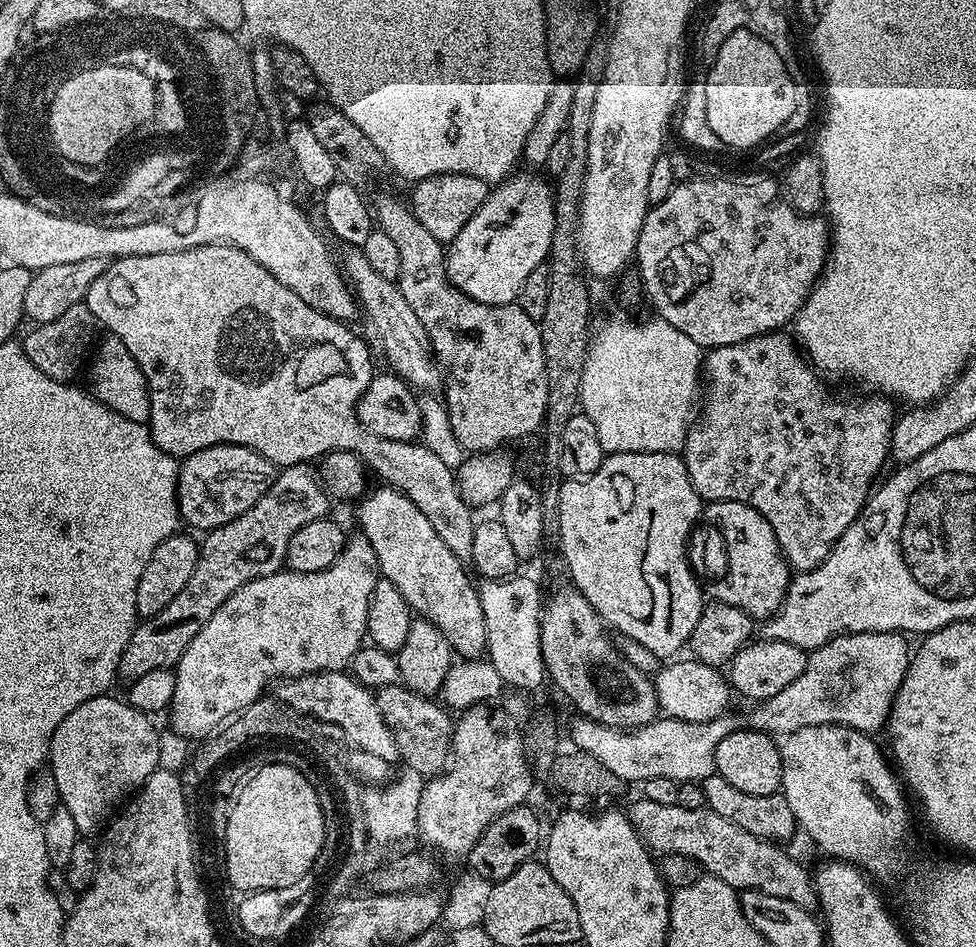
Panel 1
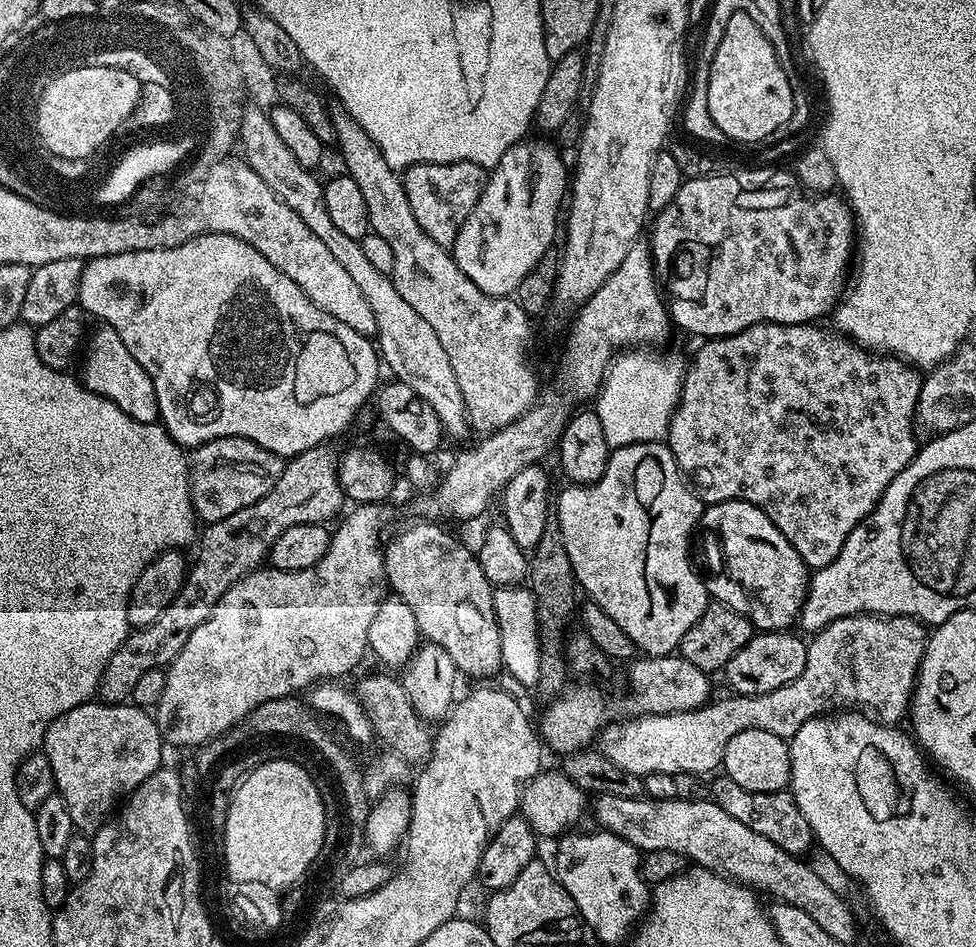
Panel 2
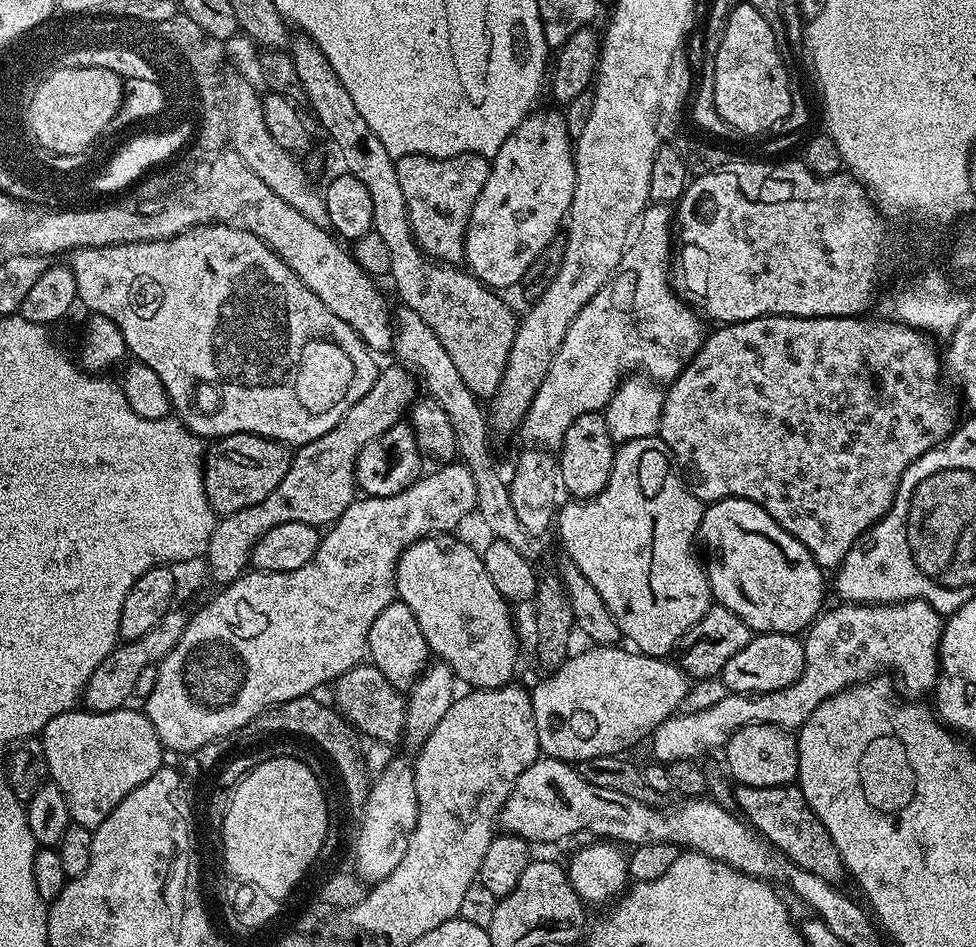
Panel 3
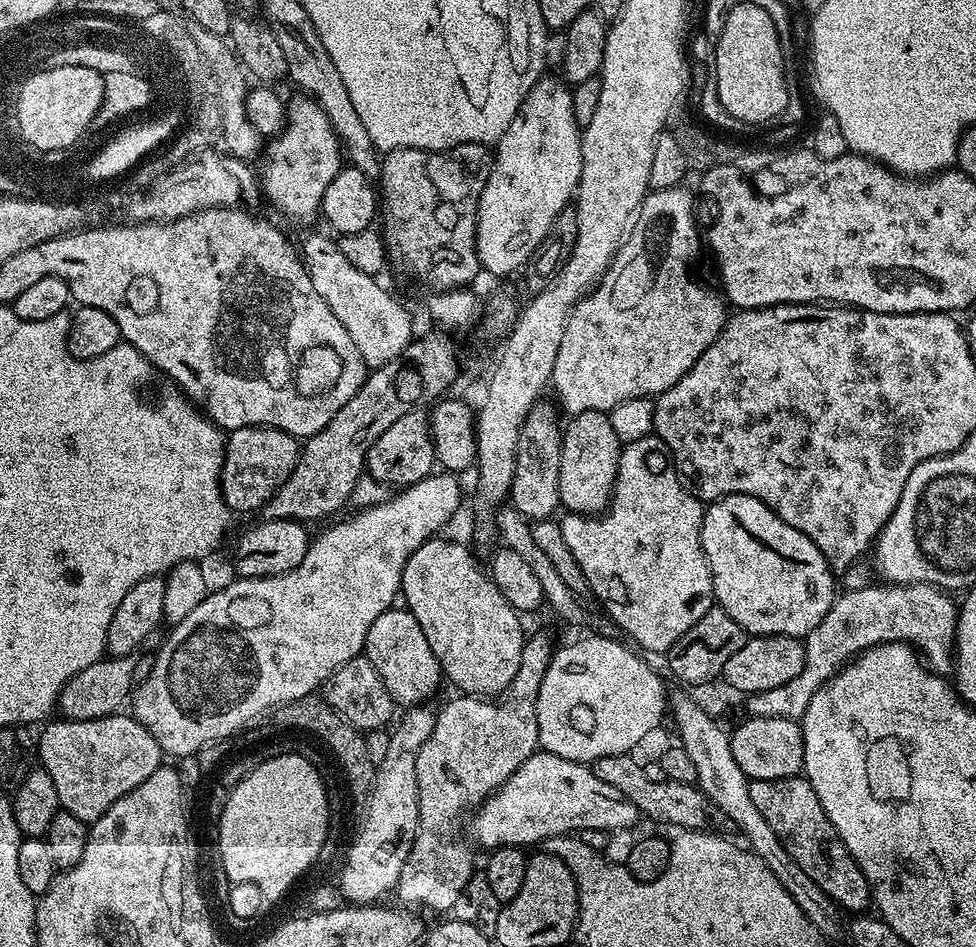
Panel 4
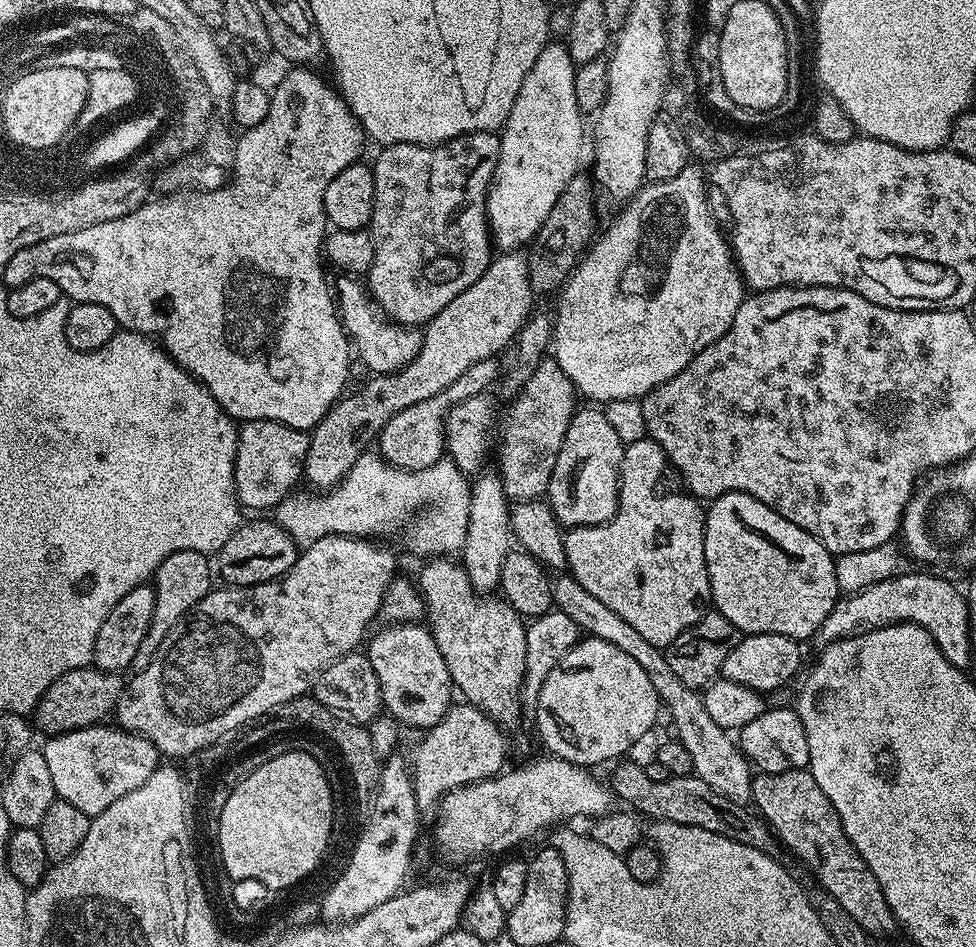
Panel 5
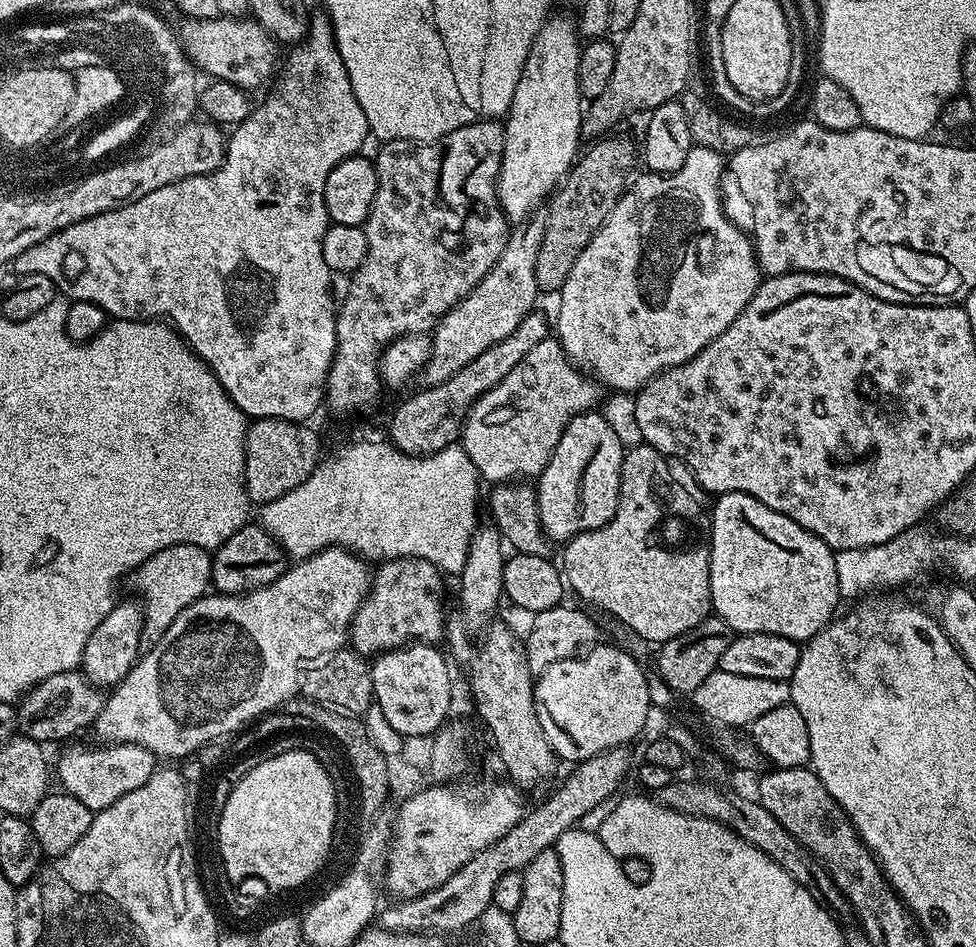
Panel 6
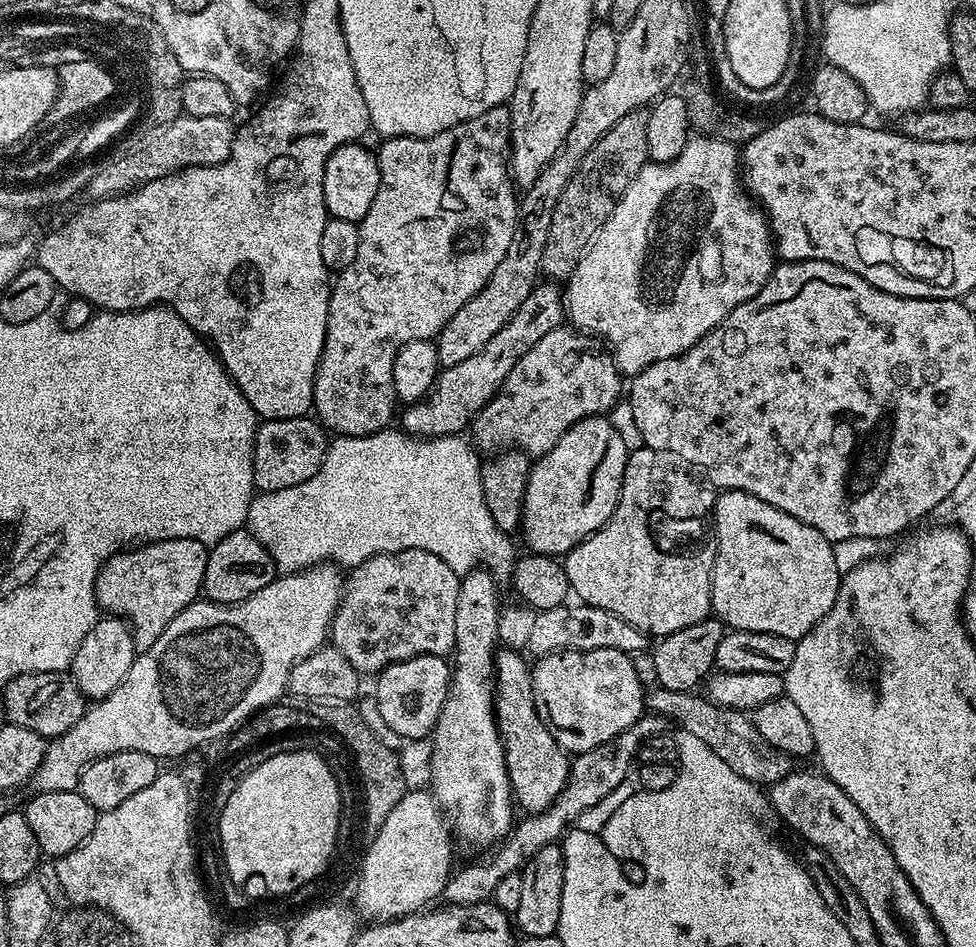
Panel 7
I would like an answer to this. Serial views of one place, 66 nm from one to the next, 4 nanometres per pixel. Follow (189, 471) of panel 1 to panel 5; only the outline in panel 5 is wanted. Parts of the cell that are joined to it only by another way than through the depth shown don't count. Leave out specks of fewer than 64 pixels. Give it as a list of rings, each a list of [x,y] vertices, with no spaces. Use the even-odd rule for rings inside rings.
[[[245,420],[238,428],[238,450],[234,462],[234,482],[236,497],[241,505],[248,508],[275,509],[293,491],[296,483],[301,483],[304,474],[306,454],[310,450],[310,436],[305,429],[286,426],[277,420]]]

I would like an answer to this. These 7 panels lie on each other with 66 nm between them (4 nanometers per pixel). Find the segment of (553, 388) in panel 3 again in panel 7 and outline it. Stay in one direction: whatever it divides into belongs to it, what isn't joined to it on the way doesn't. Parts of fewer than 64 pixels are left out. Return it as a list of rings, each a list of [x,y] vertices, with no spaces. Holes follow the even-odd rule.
[[[696,134],[689,139],[686,150],[665,164],[649,162],[638,170],[622,198],[614,206],[610,218],[598,230],[598,234],[588,243],[588,249],[582,254],[574,274],[566,282],[566,316],[573,329],[593,332],[608,343],[607,351],[616,362],[617,368],[625,377],[631,378],[646,370],[659,360],[682,356],[710,330],[714,330],[742,302],[754,298],[762,286],[772,277],[772,270],[778,263],[778,253],[774,247],[774,237],[767,216],[754,203],[753,197],[742,183],[742,156],[737,145],[711,134]]]

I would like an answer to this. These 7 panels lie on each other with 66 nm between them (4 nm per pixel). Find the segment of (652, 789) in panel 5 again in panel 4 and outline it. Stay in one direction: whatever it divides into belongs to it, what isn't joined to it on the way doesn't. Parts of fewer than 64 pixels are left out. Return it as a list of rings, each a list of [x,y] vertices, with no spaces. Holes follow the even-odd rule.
[[[632,754],[603,756],[594,761],[591,769],[594,774],[598,774],[600,781],[614,786],[625,798],[630,798],[641,817],[649,816],[660,824],[673,824],[673,829],[676,830],[720,830],[723,824],[729,823],[728,815],[713,804],[696,784],[683,784],[673,780],[650,782],[650,778],[646,778],[644,773],[643,763],[639,759],[636,761],[634,757]]]

